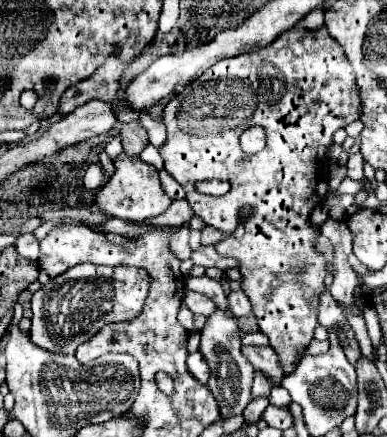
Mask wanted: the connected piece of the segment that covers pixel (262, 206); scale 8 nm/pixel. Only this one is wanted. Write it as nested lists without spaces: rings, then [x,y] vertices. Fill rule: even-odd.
[[[326,26],[318,30],[292,28],[258,52],[246,52],[246,56],[236,56],[234,60],[220,60],[198,80],[184,86],[162,112],[162,124],[166,126],[166,140],[160,146],[164,170],[182,184],[194,214],[208,226],[226,232],[226,240],[216,244],[216,250],[222,256],[238,260],[242,290],[252,304],[260,332],[270,338],[270,346],[278,352],[284,374],[294,372],[298,352],[310,344],[318,326],[318,304],[322,292],[326,292],[326,258],[316,248],[322,228],[310,216],[326,198],[320,196],[318,188],[326,184],[326,152],[334,132],[362,116],[362,100],[354,80],[354,70],[342,46],[326,32]],[[250,126],[262,126],[266,130],[266,148],[254,156],[244,156],[240,134]],[[212,178],[226,180],[230,184],[228,194],[208,198],[194,190],[196,180]],[[242,206],[252,206],[254,212],[246,220],[244,230],[238,232],[238,210]]]

